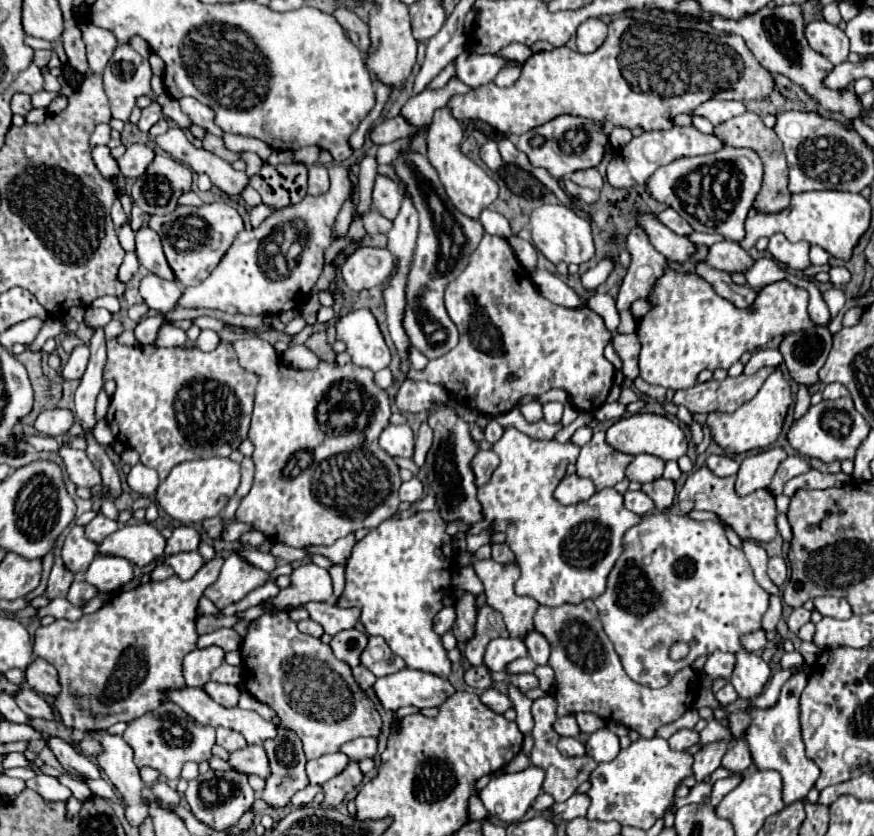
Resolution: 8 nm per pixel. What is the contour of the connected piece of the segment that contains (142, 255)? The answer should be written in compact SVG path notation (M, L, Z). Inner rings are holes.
M142 226L136 232L136 256L138 256L138 262L148 272L152 272L160 278L166 278L166 280L174 280L172 270L170 270L170 266L164 258L160 236L158 236L156 230L152 230L148 226Z

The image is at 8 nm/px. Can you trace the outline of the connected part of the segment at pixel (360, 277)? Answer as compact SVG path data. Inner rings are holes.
M360 246L344 262L342 276L348 288L362 292L380 286L384 280L390 278L392 270L394 270L394 256L388 252L388 248Z

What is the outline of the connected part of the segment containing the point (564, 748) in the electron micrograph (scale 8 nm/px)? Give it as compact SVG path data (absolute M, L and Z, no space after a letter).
M560 738L558 750L560 750L564 756L584 756L584 754L586 754L584 744L578 742L576 738Z

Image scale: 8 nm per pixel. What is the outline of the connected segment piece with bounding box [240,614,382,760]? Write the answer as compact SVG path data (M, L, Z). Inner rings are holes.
M288 614L278 616L260 616L248 626L248 634L242 640L242 658L244 658L244 686L246 690L268 704L280 718L280 728L288 728L300 736L306 758L318 758L324 754L338 752L338 748L358 736L378 736L380 734L380 714L376 712L372 700L358 688L350 674L350 666L338 660L328 644L322 644L318 638L302 634L296 628L296 622Z

